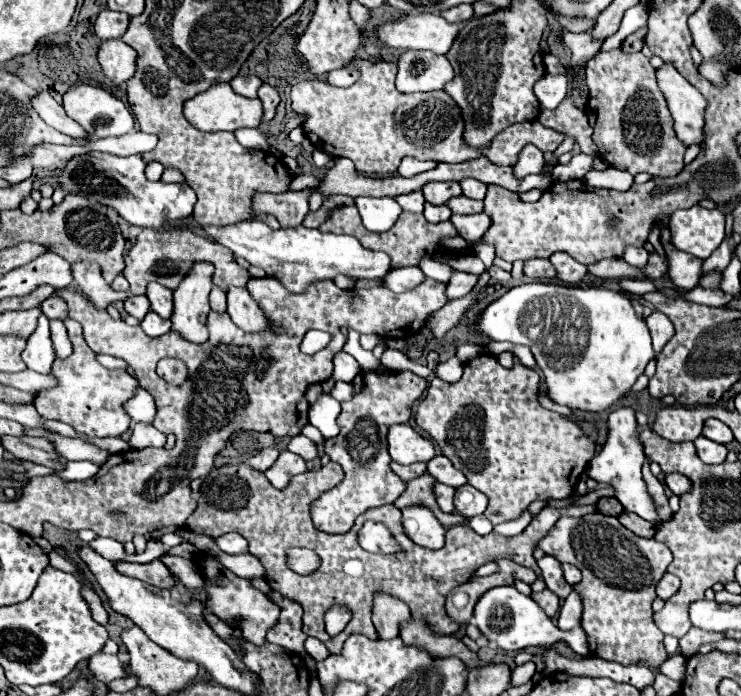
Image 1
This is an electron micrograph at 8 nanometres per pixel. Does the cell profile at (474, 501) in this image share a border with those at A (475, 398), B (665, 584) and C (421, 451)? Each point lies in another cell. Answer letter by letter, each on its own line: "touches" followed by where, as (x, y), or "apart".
A: touches (481, 493)
B: apart
C: apart

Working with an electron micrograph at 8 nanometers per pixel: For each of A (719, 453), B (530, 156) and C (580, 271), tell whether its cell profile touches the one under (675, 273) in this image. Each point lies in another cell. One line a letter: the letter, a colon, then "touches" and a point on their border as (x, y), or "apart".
A: apart
B: apart
C: apart

